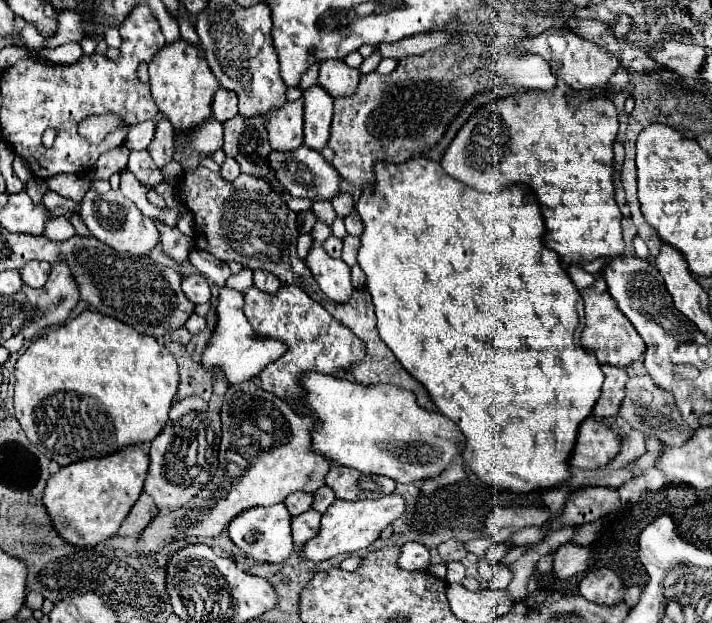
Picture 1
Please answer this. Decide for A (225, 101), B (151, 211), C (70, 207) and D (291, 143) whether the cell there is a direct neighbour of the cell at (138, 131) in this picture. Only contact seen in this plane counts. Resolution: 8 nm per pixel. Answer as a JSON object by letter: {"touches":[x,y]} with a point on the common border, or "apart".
{"A":"apart","B":"apart","C":"apart","D":"apart"}

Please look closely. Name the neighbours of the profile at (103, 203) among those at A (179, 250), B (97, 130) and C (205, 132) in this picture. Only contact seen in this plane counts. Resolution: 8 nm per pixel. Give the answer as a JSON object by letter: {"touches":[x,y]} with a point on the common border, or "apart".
{"A":{"touches":[159,233]},"B":"apart","C":"apart"}

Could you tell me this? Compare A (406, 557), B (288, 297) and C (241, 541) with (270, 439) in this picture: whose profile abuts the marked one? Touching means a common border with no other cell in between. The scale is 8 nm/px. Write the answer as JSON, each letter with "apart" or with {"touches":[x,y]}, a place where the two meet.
{"A":"apart","B":{"touches":[270,392]},"C":{"touches":[250,508]}}

